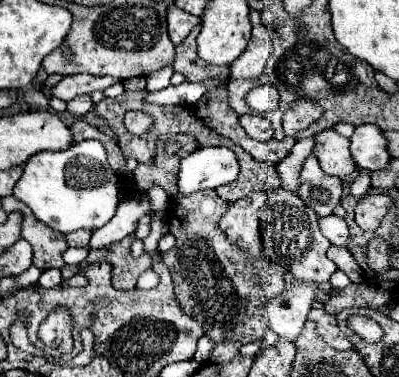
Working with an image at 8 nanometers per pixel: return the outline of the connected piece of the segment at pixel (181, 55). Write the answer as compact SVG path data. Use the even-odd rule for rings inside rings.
M199 23L191 34L175 46L175 72L181 72L189 82L203 82L207 78L223 78L227 76L229 68L215 68L211 64L203 64L203 60L199 60L197 56L197 38L201 30L201 23Z

